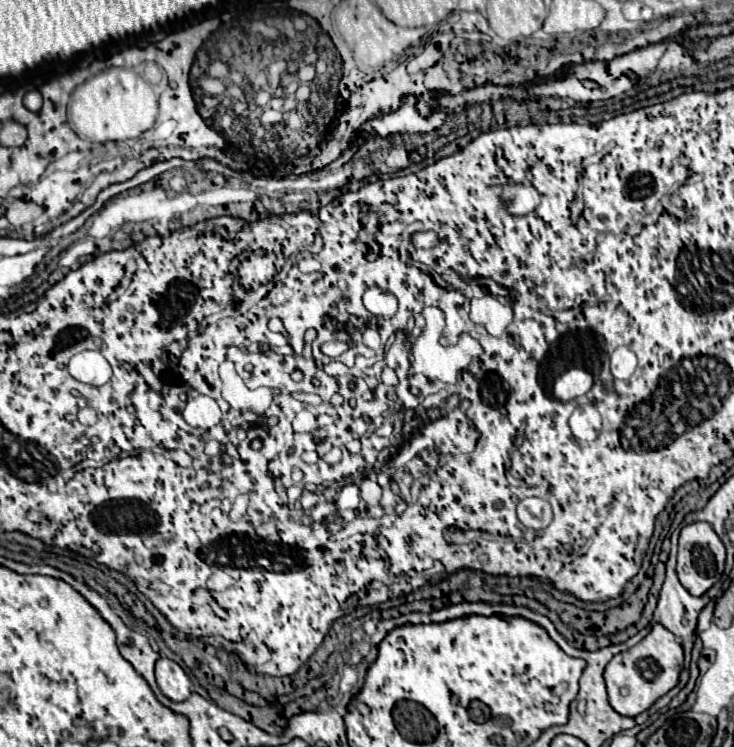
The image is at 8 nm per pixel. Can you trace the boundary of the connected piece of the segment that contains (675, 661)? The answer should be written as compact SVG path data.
M655 624L653 630L633 648L613 656L613 660L605 668L605 682L609 692L609 704L621 716L635 718L649 710L663 694L679 684L679 674L683 670L683 648L675 640L675 636Z

